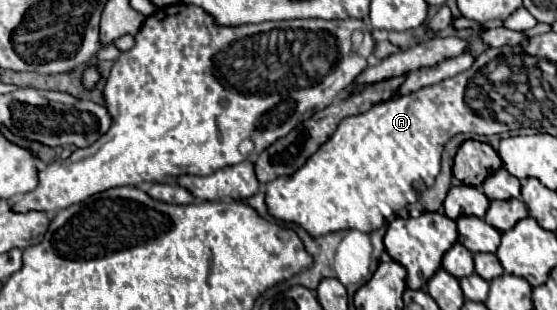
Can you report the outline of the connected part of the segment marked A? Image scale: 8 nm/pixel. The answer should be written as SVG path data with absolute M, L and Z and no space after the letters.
M453 76L453 78L443 80L443 82L439 82L439 84L425 86L425 88L421 88L421 90L417 90L417 92L411 92L411 94L397 96L397 98L391 98L391 100L387 100L387 102L375 104L375 106L371 106L371 108L369 108L367 112L363 112L363 114L343 118L343 122L339 124L337 132L335 132L335 134L333 134L333 136L331 136L331 138L329 138L329 140L327 140L327 142L319 148L319 152L317 152L317 154L313 154L313 156L307 160L307 164L305 164L301 170L297 170L293 176L287 176L287 178L277 178L277 180L267 182L267 198L265 198L265 202L267 202L269 214L271 214L271 216L275 216L275 218L279 218L279 220L285 220L285 222L295 222L295 224L303 226L303 228L305 228L311 236L323 236L323 234L329 234L329 232L339 232L339 230L347 230L347 228L357 228L357 230L363 230L363 232L372 232L377 230L377 228L381 228L381 220L386 222L389 217L387 214L393 215L397 211L401 210L401 208L405 208L407 204L417 202L419 194L421 194L423 190L427 190L427 188L431 188L431 186L435 184L435 178L437 178L437 174L439 174L439 164L441 164L441 150L443 150L445 142L449 142L455 134L479 134L479 136L493 136L493 134L501 134L501 132L509 130L509 126L507 126L507 124L501 124L501 122L495 122L495 120L483 120L481 116L477 116L477 114L469 108L469 104L467 104L465 100L457 98L457 96L465 96L465 92L463 92L463 94L459 94L457 90L459 90L459 88L457 88L457 76Z

